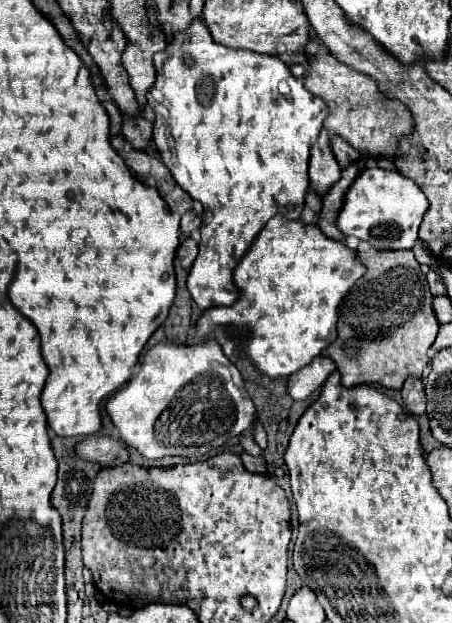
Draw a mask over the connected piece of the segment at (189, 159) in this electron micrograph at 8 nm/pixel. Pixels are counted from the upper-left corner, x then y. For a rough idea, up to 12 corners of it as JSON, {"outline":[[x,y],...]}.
{"outline":[[200,19],[154,57],[154,145],[204,205],[186,287],[298,219],[328,107]]}

